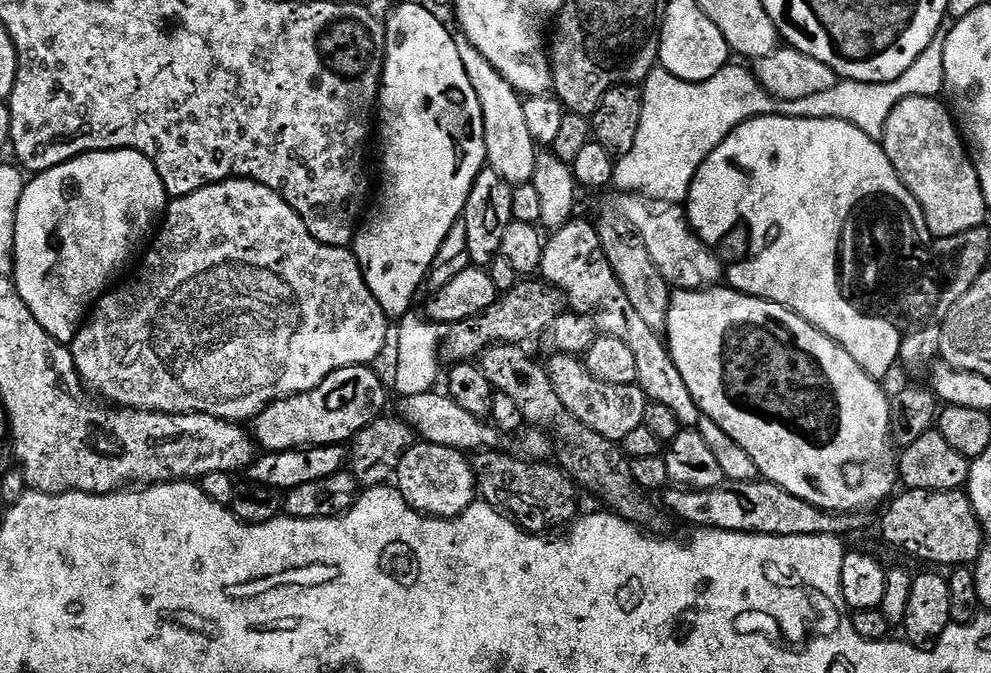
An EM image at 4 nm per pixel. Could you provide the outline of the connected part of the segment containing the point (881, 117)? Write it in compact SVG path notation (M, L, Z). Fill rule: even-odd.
M936 35L922 50L922 54L897 80L885 84L867 84L857 80L841 79L830 90L818 94L818 120L845 120L867 136L879 137L884 131L890 114L896 106L911 96L939 97L944 90L944 36Z

